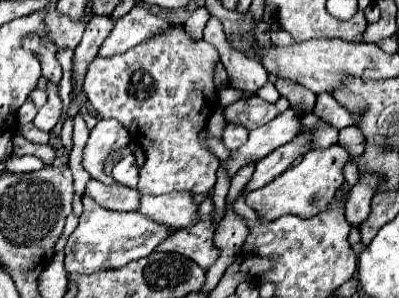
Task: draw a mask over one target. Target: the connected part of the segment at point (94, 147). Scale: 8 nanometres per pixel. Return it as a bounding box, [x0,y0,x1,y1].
[83,119,129,183]

